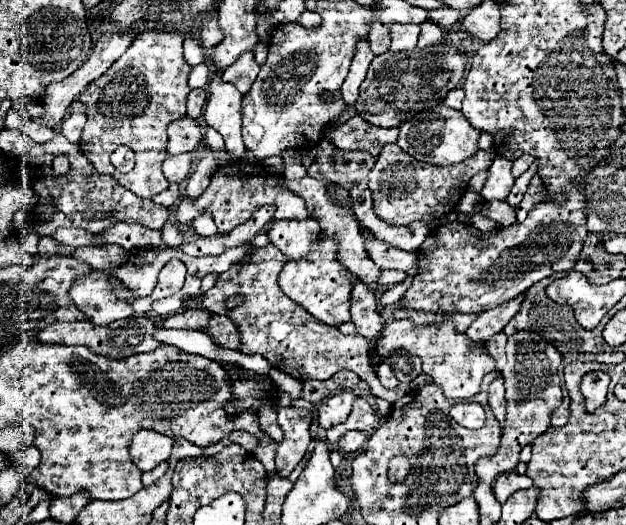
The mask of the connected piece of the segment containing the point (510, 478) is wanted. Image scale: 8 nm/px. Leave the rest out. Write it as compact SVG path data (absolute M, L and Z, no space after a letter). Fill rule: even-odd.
M507 471L507 473L501 473L493 485L493 493L497 497L499 503L505 503L515 491L519 489L529 489L533 485L531 477L527 475L519 475L515 471Z

